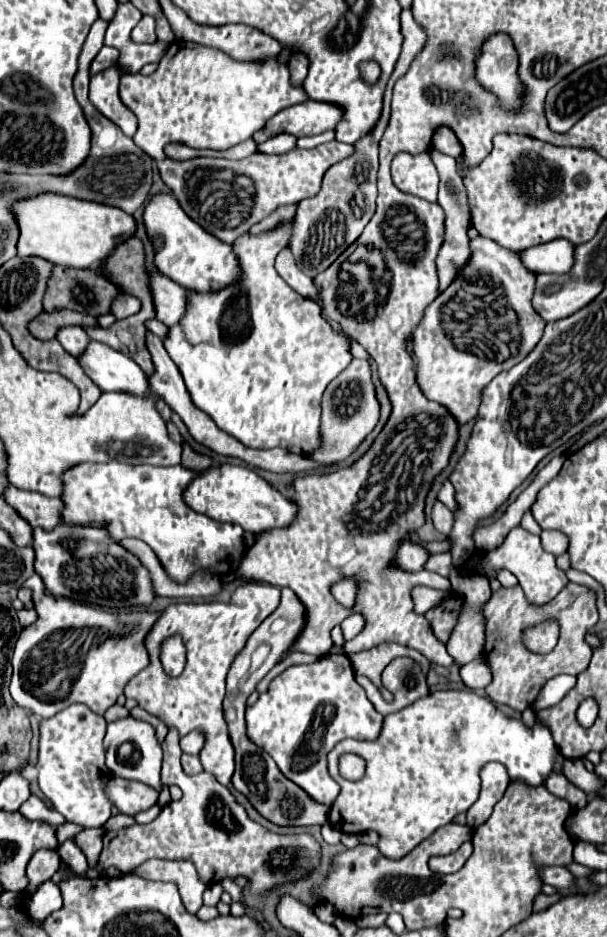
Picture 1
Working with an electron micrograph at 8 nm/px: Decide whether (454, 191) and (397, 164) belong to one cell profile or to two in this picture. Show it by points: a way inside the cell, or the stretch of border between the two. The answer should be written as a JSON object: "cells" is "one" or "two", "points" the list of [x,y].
{"cells":"two","points":[[428,151],[430,159],[432,160],[432,163],[434,163],[434,167],[436,168],[439,177],[437,202]]}

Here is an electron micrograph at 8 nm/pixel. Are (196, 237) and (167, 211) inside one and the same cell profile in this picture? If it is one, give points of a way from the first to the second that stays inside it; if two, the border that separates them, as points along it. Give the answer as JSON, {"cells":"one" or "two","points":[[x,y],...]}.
{"cells":"one","points":[[184,222]]}

